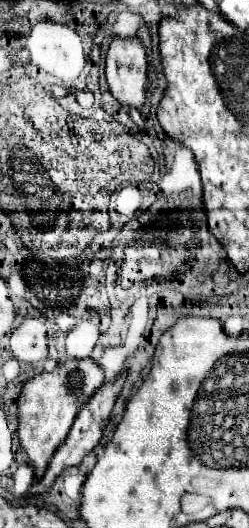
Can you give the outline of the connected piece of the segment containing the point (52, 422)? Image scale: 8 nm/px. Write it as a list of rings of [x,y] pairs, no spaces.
[[[70,361],[60,365],[54,371],[43,372],[36,375],[34,379],[30,379],[24,387],[22,393],[18,397],[18,437],[20,437],[20,445],[24,449],[24,453],[28,455],[28,463],[34,467],[34,477],[40,479],[48,467],[48,463],[52,461],[52,455],[56,453],[56,449],[64,443],[64,439],[70,433],[70,427],[80,411],[80,407],[96,393],[96,389],[100,389],[104,383],[104,371],[94,363],[94,361]]]

